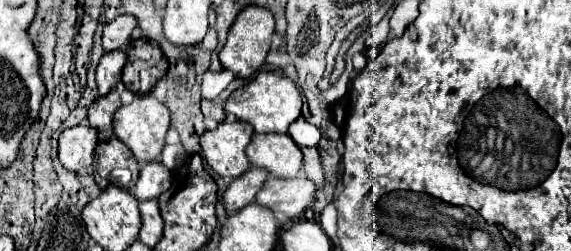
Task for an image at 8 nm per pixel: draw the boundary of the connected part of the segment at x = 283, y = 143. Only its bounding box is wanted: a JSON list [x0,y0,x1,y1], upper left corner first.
[246,134,302,178]

